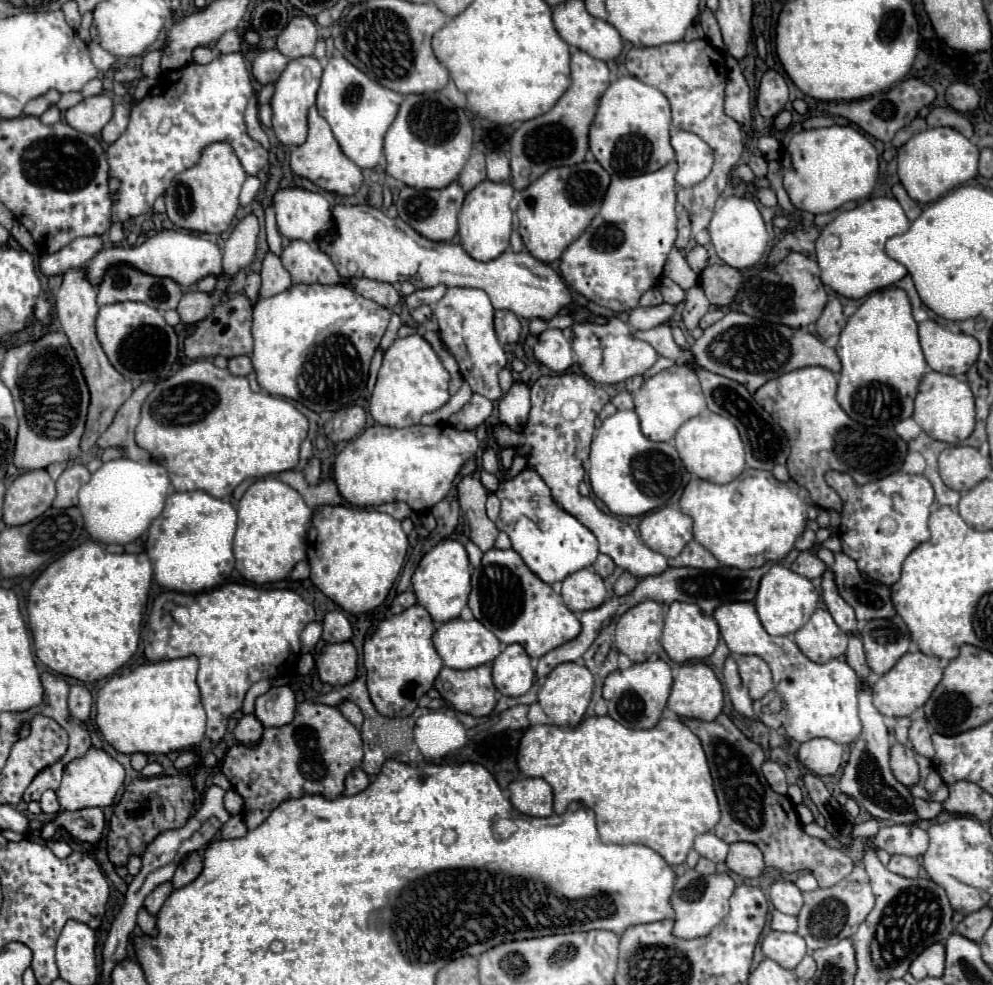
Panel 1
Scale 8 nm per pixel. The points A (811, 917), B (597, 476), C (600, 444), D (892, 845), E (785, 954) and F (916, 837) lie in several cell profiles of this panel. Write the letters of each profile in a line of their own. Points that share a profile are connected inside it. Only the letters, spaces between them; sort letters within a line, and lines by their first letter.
A
B C
D F
E

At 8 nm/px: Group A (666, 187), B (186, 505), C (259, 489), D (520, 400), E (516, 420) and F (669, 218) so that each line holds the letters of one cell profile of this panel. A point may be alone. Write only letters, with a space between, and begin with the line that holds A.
A F
B
C
D E

